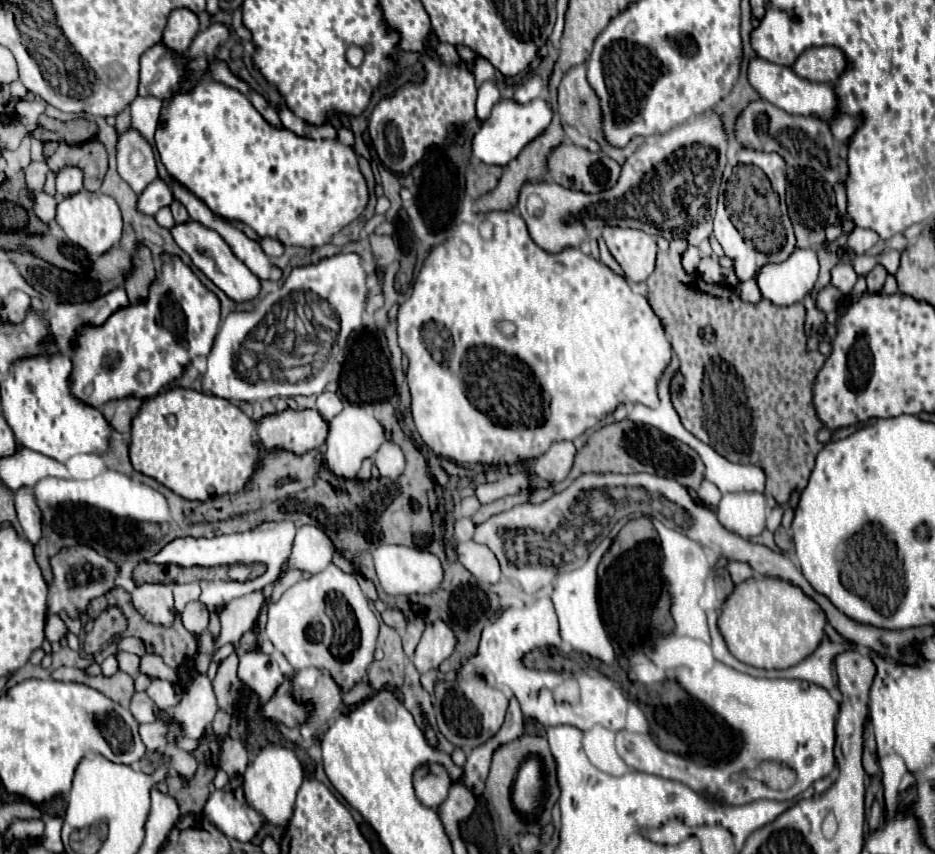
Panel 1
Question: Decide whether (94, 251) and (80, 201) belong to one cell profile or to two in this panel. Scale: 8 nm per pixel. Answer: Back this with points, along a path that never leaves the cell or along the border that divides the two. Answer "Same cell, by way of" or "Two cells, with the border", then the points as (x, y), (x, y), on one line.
Same cell, by way of (89, 213)

